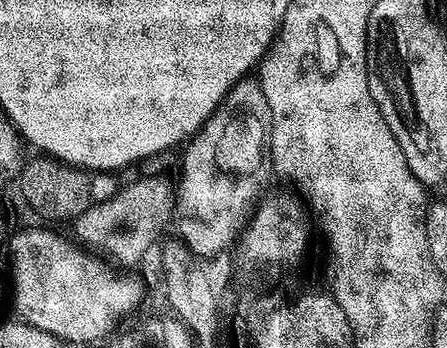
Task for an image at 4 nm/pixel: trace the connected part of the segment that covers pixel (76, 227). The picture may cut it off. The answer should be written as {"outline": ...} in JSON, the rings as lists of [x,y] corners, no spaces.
{"outline":[[[147,174],[139,178],[141,179],[131,183],[129,186],[124,185],[123,187],[120,187],[120,190],[118,191],[115,197],[101,202],[93,202],[88,208],[84,210],[84,212],[82,212],[82,214],[80,214],[77,218],[73,220],[71,226],[73,227],[73,230],[75,232],[75,236],[73,235],[74,241],[80,247],[83,247],[86,251],[95,253],[96,255],[99,255],[104,259],[113,258],[119,265],[127,267],[124,268],[127,270],[131,269],[129,267],[137,265],[154,248],[156,243],[157,246],[162,241],[161,236],[166,226],[168,229],[168,226],[170,225],[170,222],[172,221],[174,215],[175,198],[174,198],[174,187],[172,186],[172,183],[171,182],[168,183],[165,180],[167,179],[166,177],[158,176],[155,174]]]}

